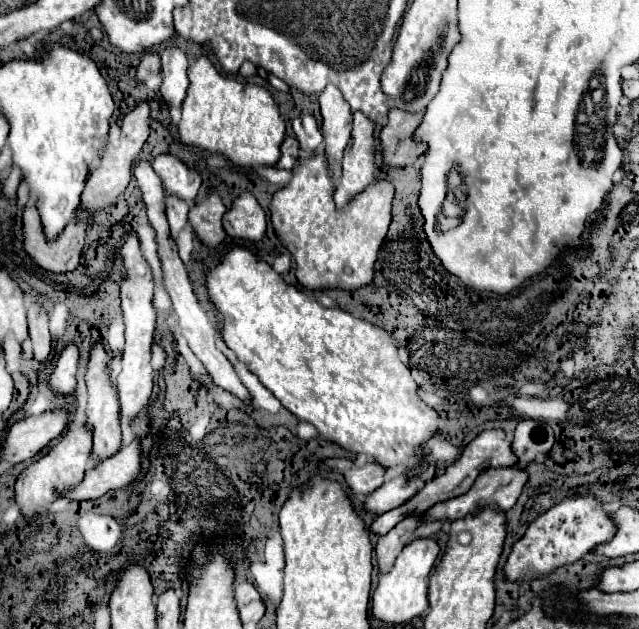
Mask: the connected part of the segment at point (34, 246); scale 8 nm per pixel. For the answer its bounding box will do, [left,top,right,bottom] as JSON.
[22,206,88,274]

